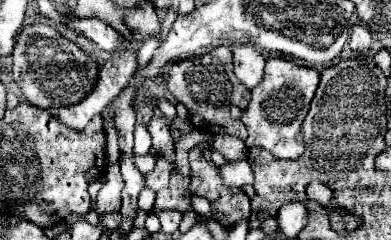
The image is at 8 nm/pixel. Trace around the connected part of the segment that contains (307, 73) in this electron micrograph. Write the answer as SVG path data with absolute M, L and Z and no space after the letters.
M274 56L266 62L264 78L262 82L252 90L252 100L248 102L248 108L242 110L240 120L248 128L246 148L260 146L268 150L276 158L288 158L296 160L304 152L300 128L308 114L310 100L314 97L314 90L320 82L320 74L314 68L296 66L292 60Z

